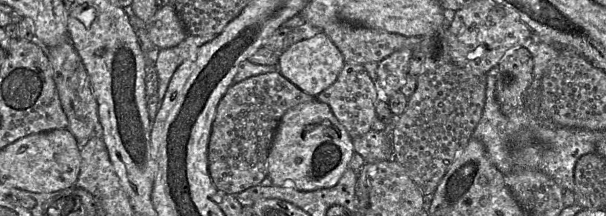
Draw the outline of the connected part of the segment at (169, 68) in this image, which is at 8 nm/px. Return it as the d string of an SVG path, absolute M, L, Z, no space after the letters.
M187 35L177 46L155 50L155 70L158 76L157 96L163 100L169 82L176 69L193 55L205 43L210 42L216 35Z

